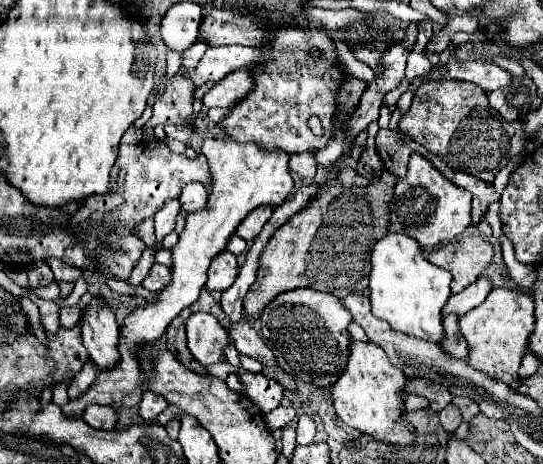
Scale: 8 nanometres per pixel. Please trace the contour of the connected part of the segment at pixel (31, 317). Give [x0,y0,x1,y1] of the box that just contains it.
[20,297,47,344]

